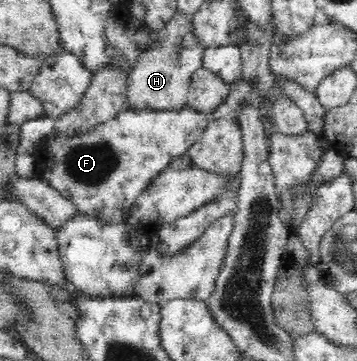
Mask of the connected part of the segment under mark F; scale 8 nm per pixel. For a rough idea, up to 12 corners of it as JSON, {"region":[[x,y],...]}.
{"region":[[240,78],[212,116],[125,107],[55,131],[37,174],[80,213],[123,223],[135,198],[219,115],[256,92]]}

